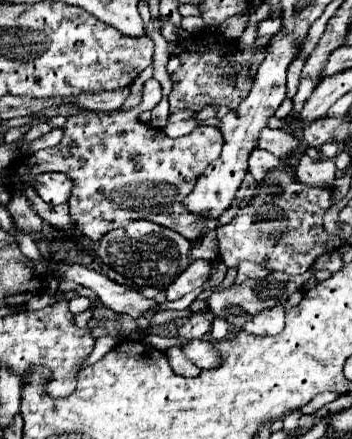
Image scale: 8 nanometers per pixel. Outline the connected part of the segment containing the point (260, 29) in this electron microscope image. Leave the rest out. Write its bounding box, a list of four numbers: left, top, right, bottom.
[257,19,281,35]

